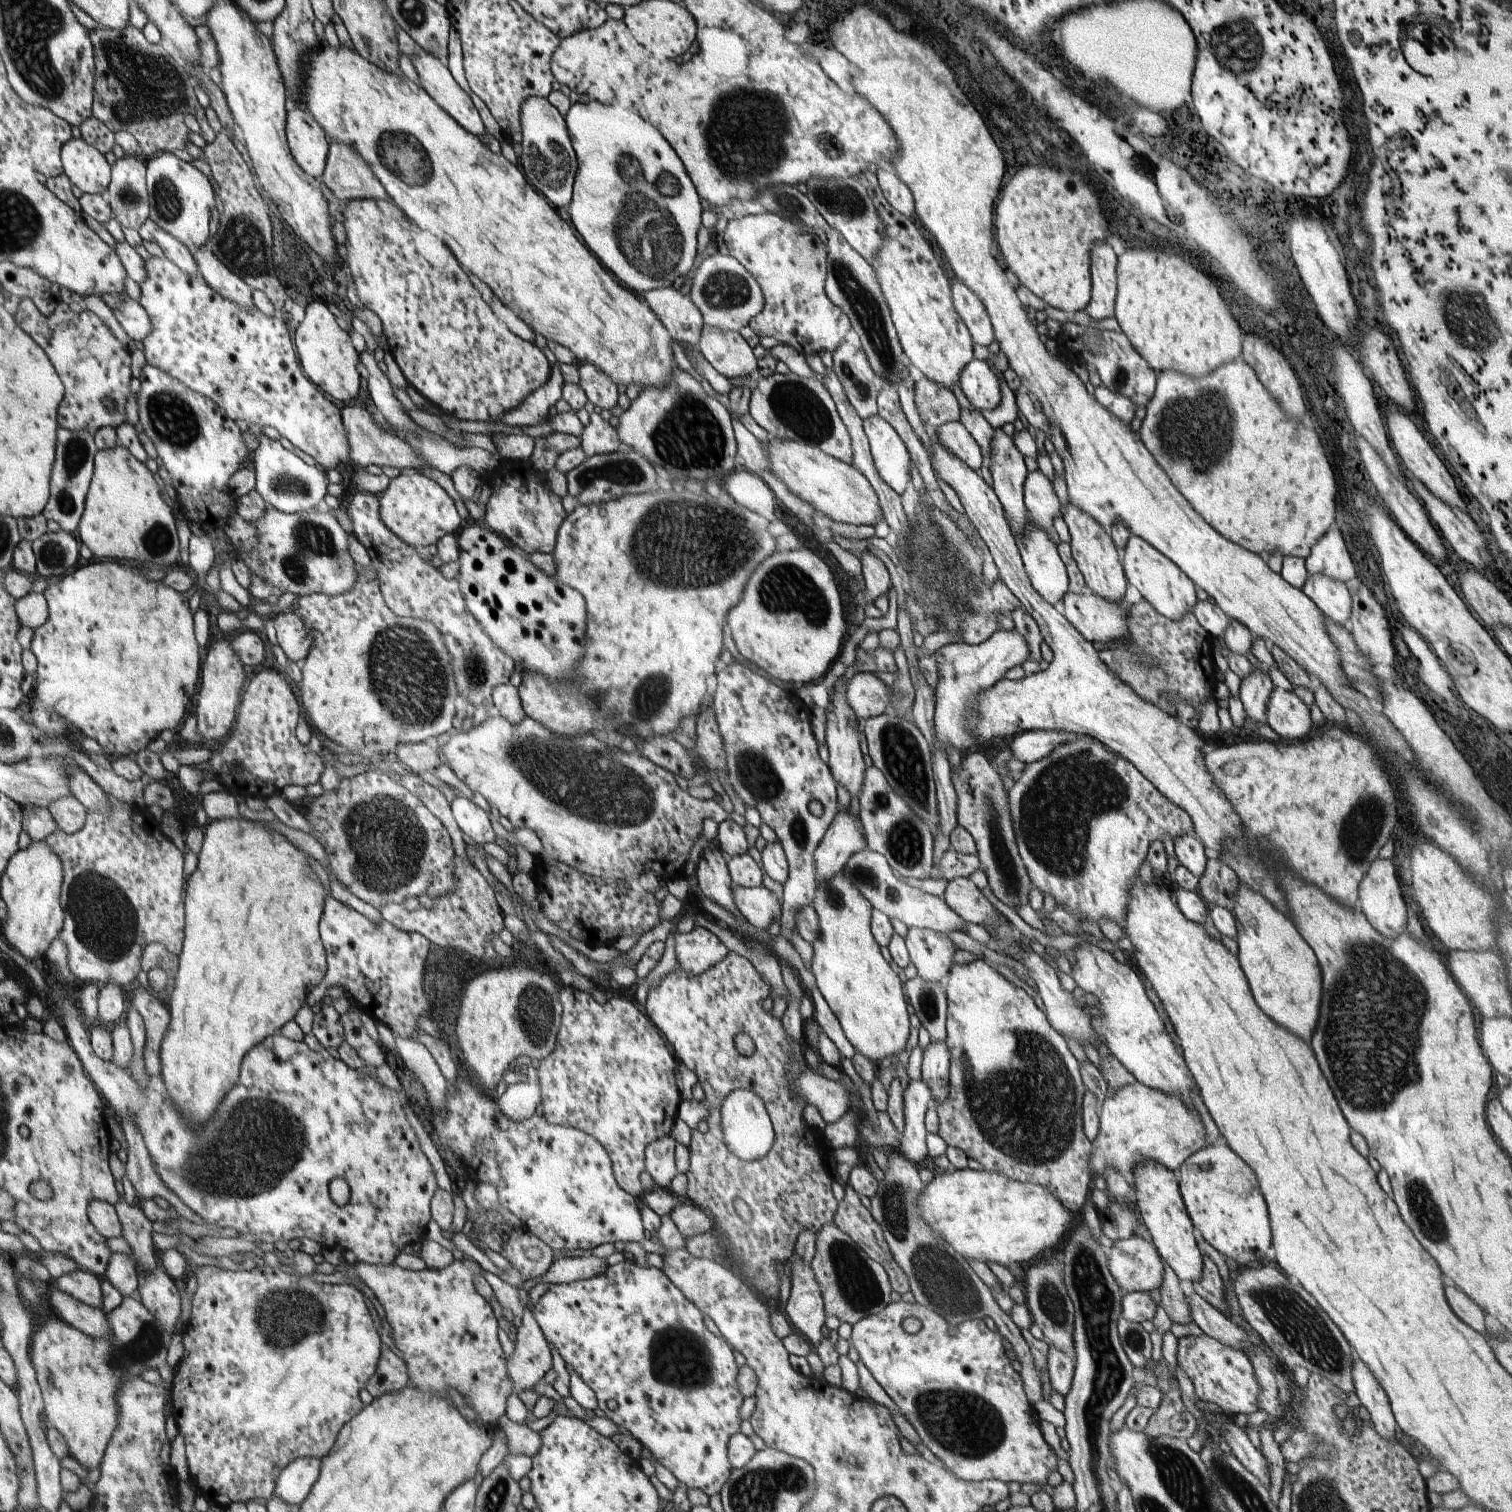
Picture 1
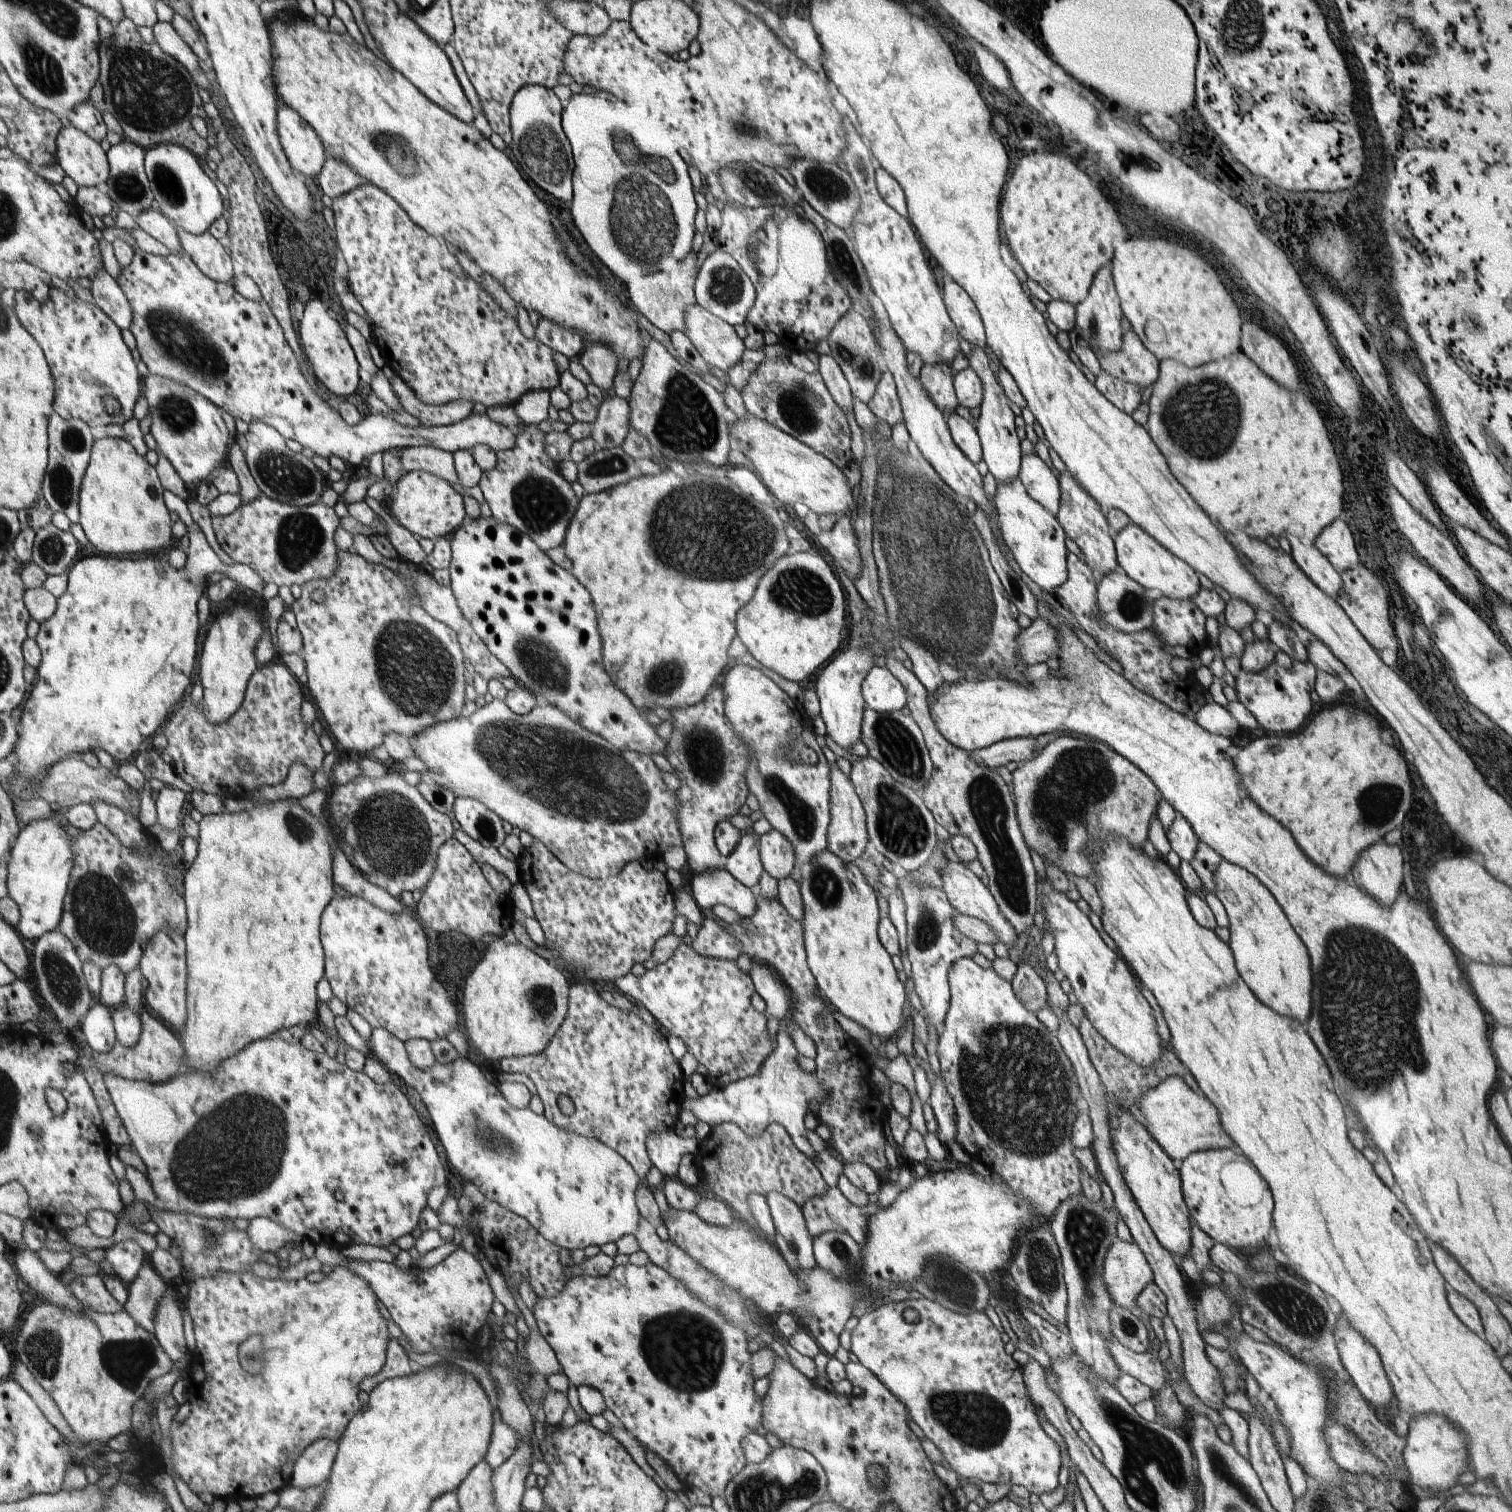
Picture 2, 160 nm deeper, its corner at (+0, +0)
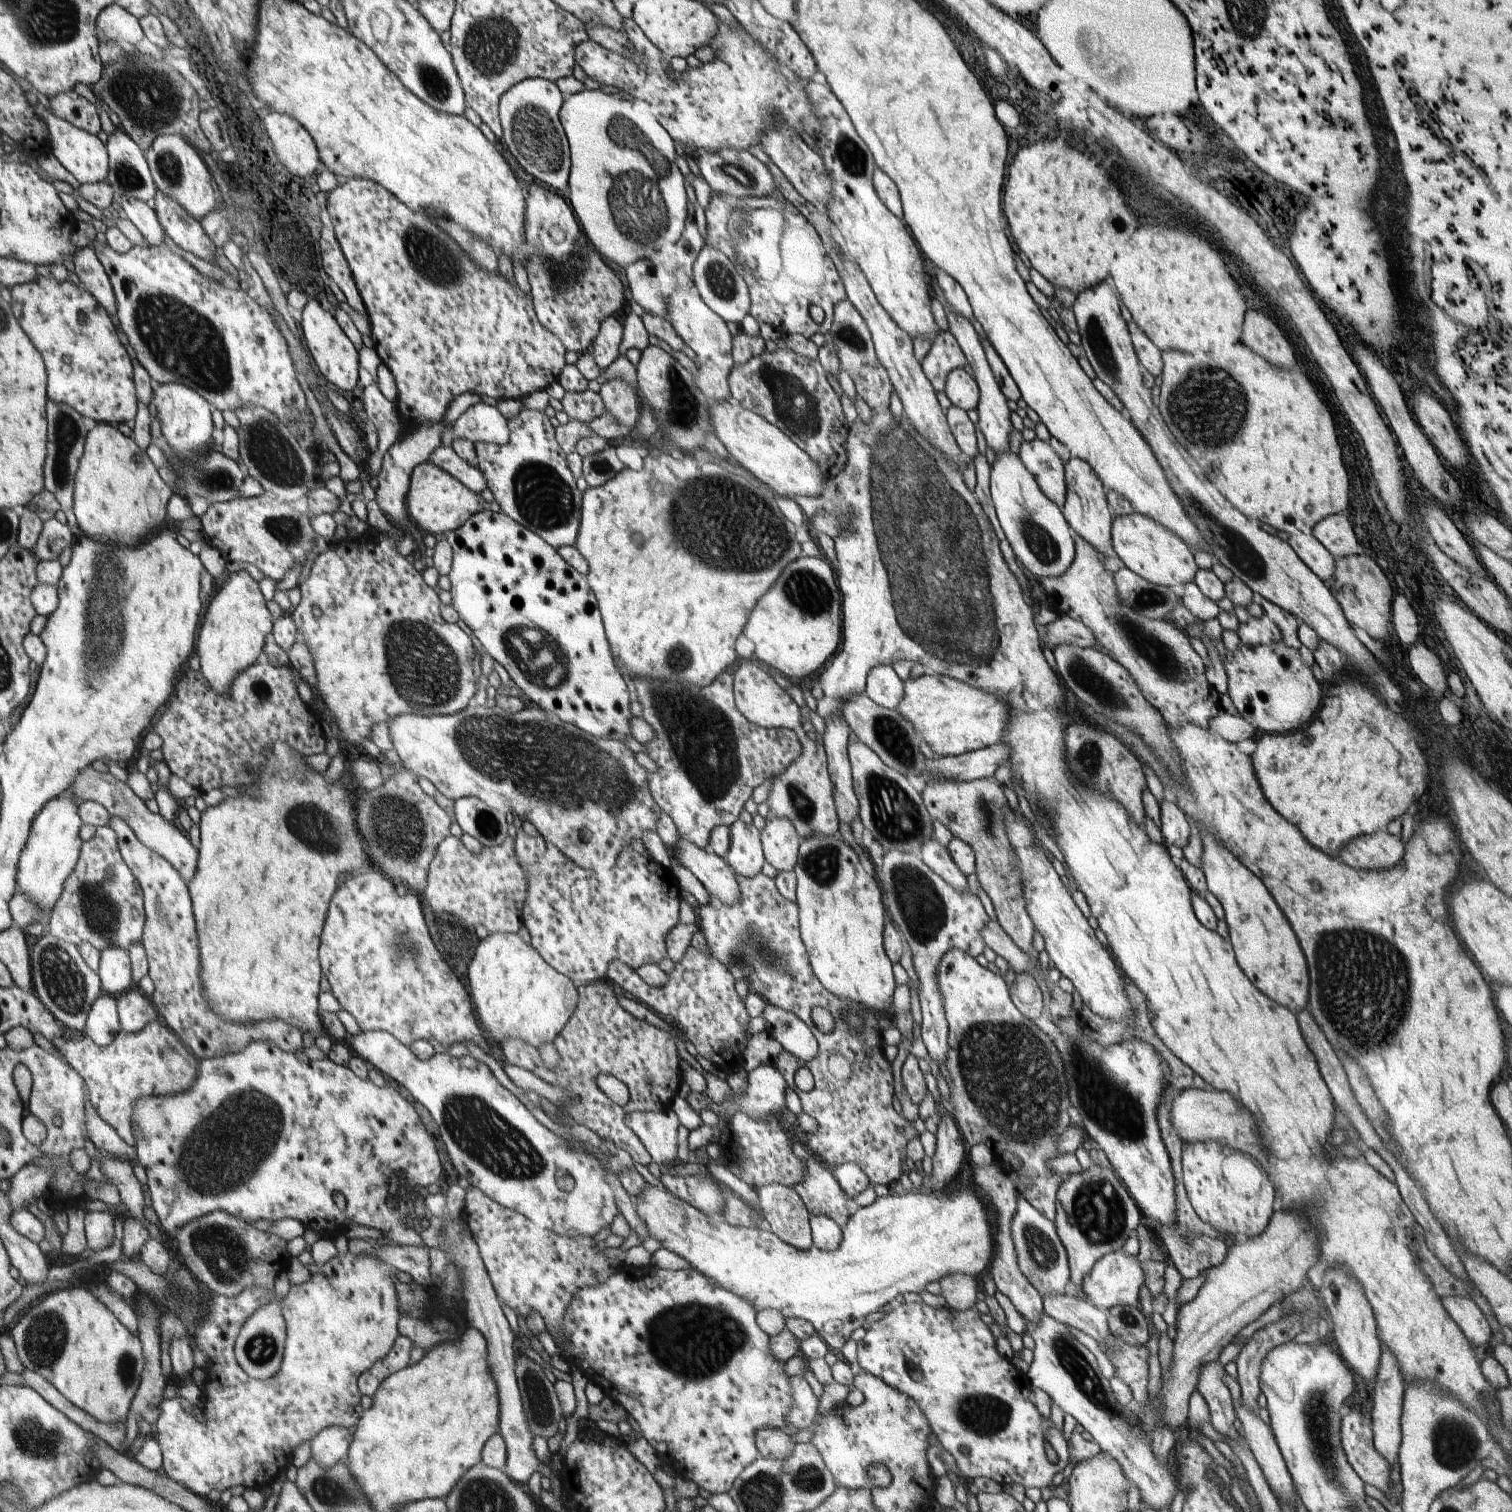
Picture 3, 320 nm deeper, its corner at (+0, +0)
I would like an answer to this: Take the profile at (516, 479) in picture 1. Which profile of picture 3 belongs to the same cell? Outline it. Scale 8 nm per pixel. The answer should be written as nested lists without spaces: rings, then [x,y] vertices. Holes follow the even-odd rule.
[[[522,407],[519,414],[507,420],[510,436],[502,446],[487,443],[474,443],[477,454],[477,466],[488,479],[488,487],[504,514],[510,515],[516,522],[534,530],[555,549],[575,544],[580,536],[581,504],[584,494],[576,487],[576,478],[567,465],[567,453],[562,450],[557,438],[554,438],[554,426],[550,424],[544,411]]]

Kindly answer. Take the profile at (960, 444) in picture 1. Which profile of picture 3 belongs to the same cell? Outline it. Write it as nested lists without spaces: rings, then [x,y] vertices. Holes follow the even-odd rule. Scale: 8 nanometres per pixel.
[[[951,405],[946,412],[946,418],[960,450],[970,458],[974,458],[979,453],[976,445],[975,424],[970,421],[966,411]]]

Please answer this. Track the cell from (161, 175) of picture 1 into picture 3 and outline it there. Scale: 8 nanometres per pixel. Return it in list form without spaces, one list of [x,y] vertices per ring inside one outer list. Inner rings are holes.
[[[162,135],[156,138],[144,153],[157,190],[175,198],[198,222],[205,217],[206,213],[212,213],[218,208],[220,192],[214,188],[212,176],[204,160],[198,156],[198,152],[184,140],[182,135]]]

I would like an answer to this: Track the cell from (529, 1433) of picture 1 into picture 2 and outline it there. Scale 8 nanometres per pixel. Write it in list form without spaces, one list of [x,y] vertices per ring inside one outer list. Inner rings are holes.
[[[504,1421],[493,1424],[492,1442],[489,1445],[488,1454],[485,1461],[493,1468],[498,1468],[500,1464],[508,1461],[516,1452],[522,1439],[517,1436],[517,1432]]]

